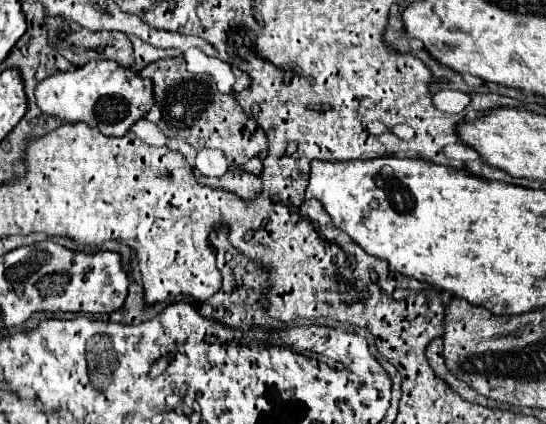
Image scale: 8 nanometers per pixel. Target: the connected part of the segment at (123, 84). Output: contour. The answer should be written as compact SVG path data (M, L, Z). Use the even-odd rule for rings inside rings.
M114 60L88 62L84 66L48 76L36 86L34 96L44 114L72 124L84 122L98 128L104 136L124 136L130 126L144 118L154 104L150 80L140 78L124 66L118 66Z

